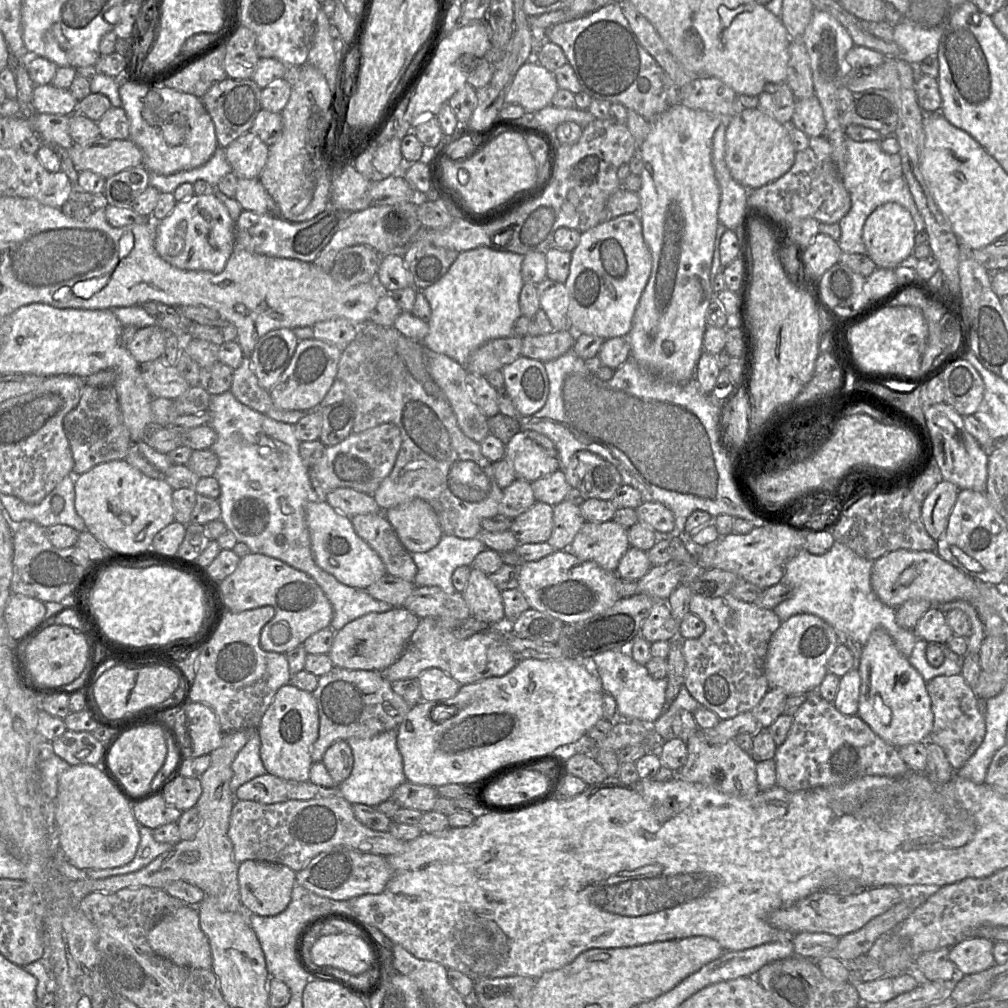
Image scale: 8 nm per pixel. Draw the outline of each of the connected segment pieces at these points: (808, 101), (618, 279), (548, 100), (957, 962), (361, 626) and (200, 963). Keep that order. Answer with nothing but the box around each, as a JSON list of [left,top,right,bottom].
[[791,95,825,137],[564,213,652,340],[505,61,559,112],[949,938,993,975],[328,607,419,671],[148,905,212,969]]

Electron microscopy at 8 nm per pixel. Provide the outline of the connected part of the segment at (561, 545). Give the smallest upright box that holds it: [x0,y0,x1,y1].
[547,500,585,551]

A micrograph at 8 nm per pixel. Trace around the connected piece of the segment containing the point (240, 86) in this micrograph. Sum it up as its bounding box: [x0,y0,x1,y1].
[201,78,262,148]

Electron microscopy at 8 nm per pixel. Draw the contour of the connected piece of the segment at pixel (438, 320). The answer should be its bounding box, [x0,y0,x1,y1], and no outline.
[421,246,524,366]

